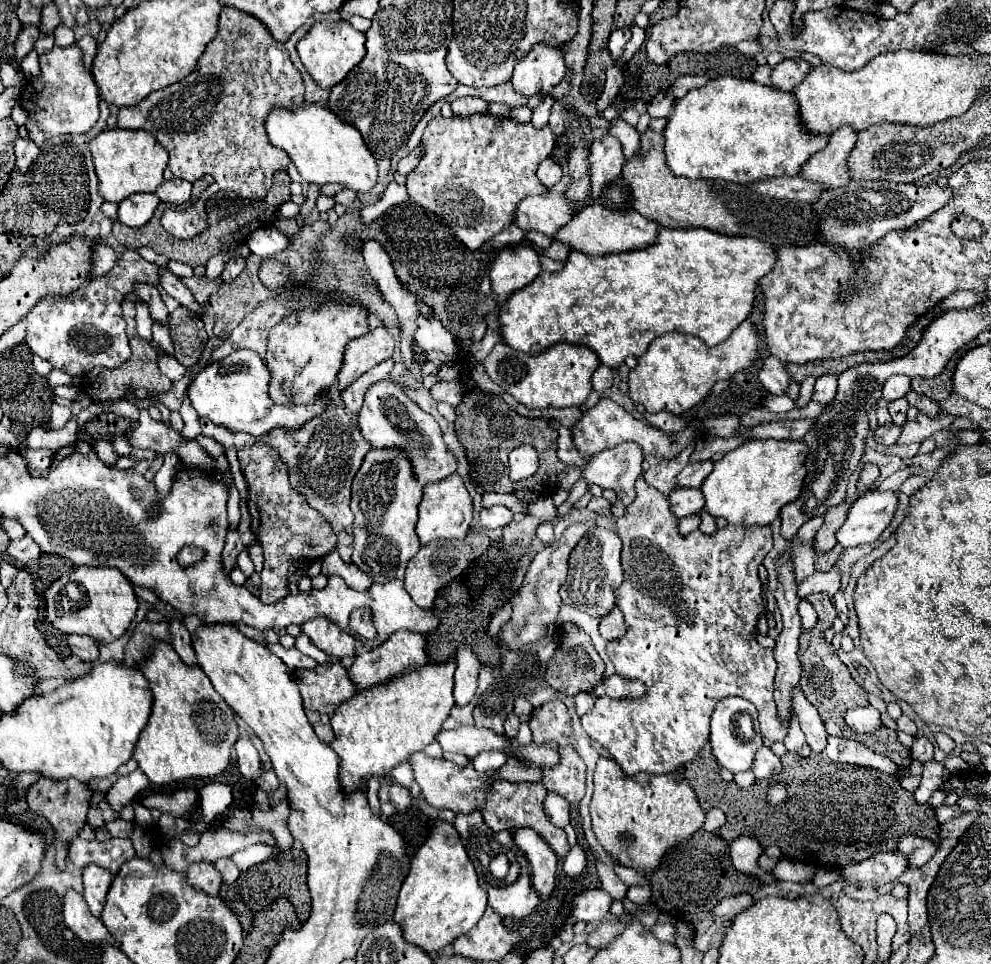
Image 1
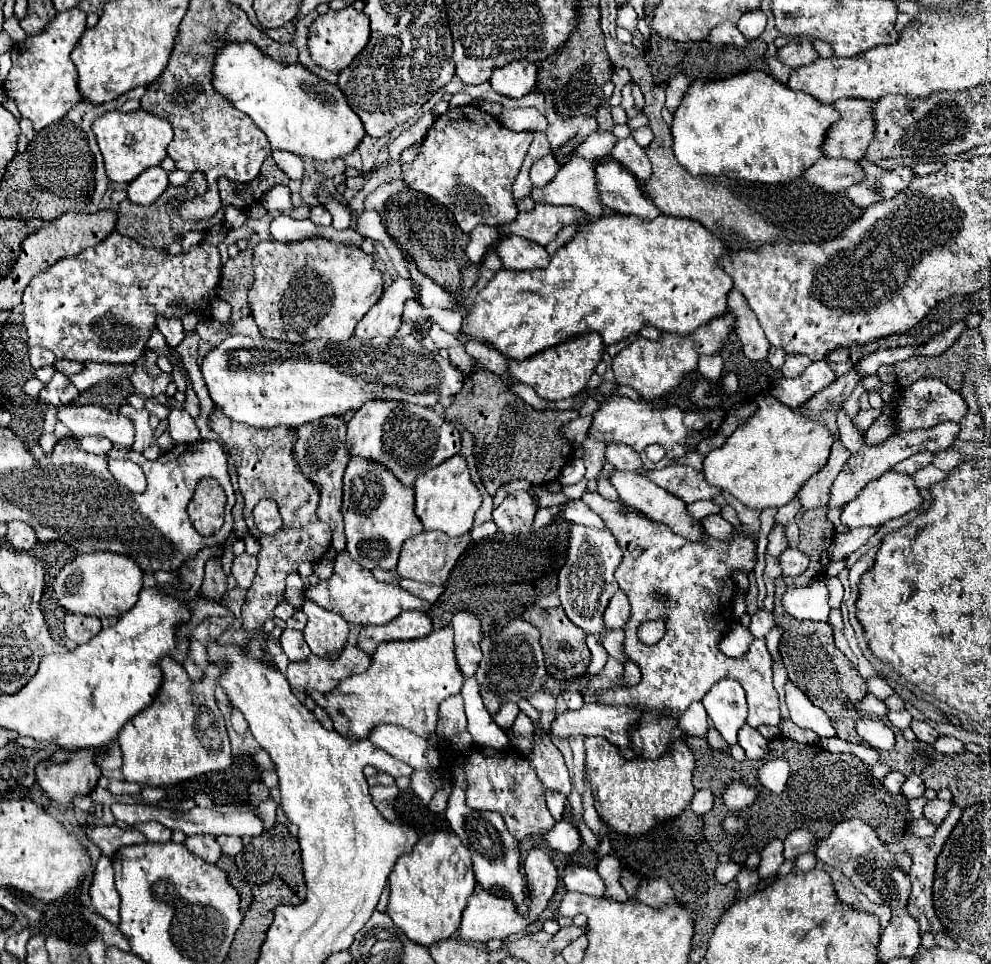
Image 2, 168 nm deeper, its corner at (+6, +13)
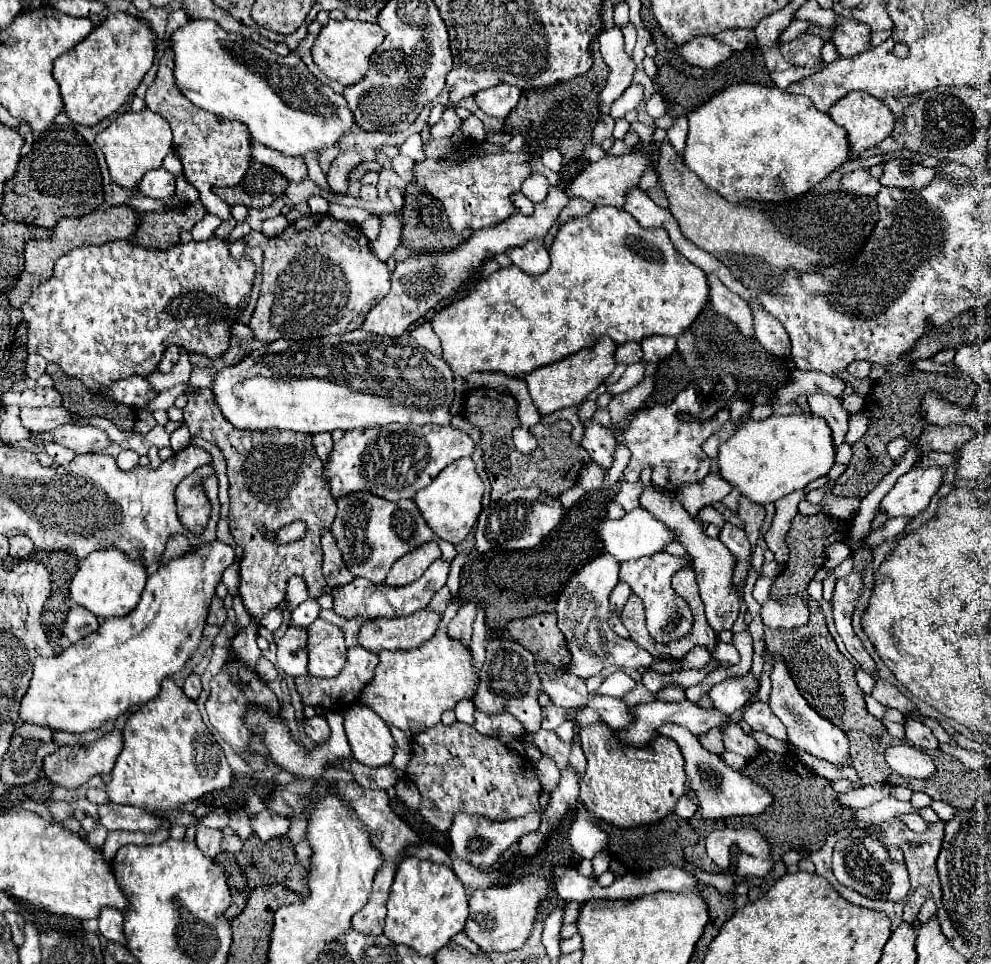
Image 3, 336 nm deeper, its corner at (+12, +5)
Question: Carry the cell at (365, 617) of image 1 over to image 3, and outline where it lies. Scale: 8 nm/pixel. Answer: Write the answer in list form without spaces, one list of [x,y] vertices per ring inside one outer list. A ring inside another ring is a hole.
[[[442,587],[434,597],[432,597],[432,601],[430,601],[430,609],[434,609],[434,611],[446,611],[446,605],[450,603],[450,591],[448,591],[448,587]]]

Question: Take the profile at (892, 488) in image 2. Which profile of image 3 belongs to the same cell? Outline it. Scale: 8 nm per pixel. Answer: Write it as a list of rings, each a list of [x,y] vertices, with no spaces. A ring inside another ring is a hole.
[[[944,467],[912,469],[896,481],[892,491],[882,499],[880,507],[890,517],[916,517],[928,507],[942,483]]]

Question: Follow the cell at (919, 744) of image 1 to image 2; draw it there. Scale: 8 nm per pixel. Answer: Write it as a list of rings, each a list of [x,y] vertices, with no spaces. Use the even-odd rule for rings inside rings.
[[[912,721],[912,725],[910,725],[910,729],[914,731],[914,735],[922,741],[922,743],[934,743],[936,739],[938,739],[938,733],[936,733],[936,729],[932,729],[928,723],[924,723],[924,721]]]

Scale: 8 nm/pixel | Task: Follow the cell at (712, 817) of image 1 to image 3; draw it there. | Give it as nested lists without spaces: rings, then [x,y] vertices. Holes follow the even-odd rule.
[[[682,795],[682,797],[678,799],[678,803],[676,803],[674,813],[676,813],[678,817],[682,817],[682,819],[690,819],[690,817],[696,813],[696,805],[694,805],[694,801],[692,801],[688,795]]]

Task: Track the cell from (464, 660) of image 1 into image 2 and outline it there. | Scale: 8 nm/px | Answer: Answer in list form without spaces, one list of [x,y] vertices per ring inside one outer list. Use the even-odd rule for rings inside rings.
[[[460,611],[452,617],[452,629],[454,629],[454,653],[460,673],[464,675],[464,679],[470,679],[476,673],[478,663],[482,659],[482,651],[480,651],[482,635],[480,635],[478,619],[474,613]]]

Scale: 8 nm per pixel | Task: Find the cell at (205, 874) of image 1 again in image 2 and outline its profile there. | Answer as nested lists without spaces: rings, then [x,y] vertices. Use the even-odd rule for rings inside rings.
[[[196,835],[196,837],[186,837],[184,845],[188,847],[190,853],[196,857],[204,859],[206,863],[216,863],[220,859],[220,847],[212,835]]]

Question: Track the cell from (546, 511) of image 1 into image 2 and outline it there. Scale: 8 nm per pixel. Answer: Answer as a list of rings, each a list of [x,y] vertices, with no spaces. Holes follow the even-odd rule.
[[[582,499],[566,501],[566,505],[562,505],[560,509],[562,509],[560,515],[572,523],[582,523],[582,525],[590,525],[590,527],[604,527],[602,519],[596,513],[592,513]]]

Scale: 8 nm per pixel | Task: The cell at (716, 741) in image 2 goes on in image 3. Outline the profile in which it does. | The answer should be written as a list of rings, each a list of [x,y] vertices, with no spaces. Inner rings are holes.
[[[682,699],[682,701],[654,701],[654,703],[646,703],[646,705],[636,705],[634,711],[636,711],[636,719],[632,723],[632,729],[616,731],[616,735],[618,735],[618,739],[622,739],[624,745],[636,745],[636,747],[648,745],[658,735],[656,727],[660,727],[662,723],[668,723],[668,721],[688,727],[694,735],[706,735],[712,727],[720,727],[720,725],[730,723],[730,717],[724,715],[722,711],[716,711],[714,707],[704,709],[698,703],[692,703],[690,699]]]

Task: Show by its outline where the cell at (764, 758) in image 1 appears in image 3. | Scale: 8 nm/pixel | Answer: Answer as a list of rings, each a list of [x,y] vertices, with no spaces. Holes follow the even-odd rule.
[[[736,723],[728,725],[728,727],[722,731],[722,737],[724,737],[724,747],[726,747],[726,751],[738,753],[738,755],[742,755],[742,757],[746,757],[746,759],[754,759],[754,757],[758,755],[758,751],[760,751],[758,743],[756,743],[750,735],[746,735],[746,733],[742,731],[742,727],[736,725]]]

